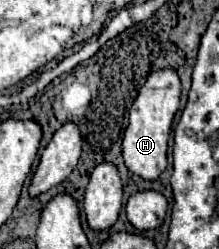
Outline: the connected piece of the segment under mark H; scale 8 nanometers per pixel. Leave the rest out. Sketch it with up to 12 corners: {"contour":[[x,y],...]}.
{"contour":[[176,70],[152,72],[130,108],[122,156],[132,174],[166,168]]}

